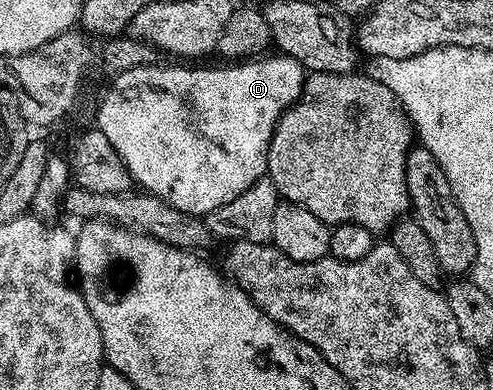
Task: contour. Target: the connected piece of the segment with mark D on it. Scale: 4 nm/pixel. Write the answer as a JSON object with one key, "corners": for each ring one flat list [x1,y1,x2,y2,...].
{"corners":[[275,53,275,58,271,56,262,56,257,60,246,60,241,64,224,64,222,68,202,68,192,70,188,64,174,64,178,66,162,66,155,64,153,66,141,66,124,70,113,75,114,87,102,98,102,103,98,106,98,121,96,126,108,136,108,144,116,148,116,152,128,168,131,179,138,182,143,191,148,194,154,194,157,198,167,202,172,208,176,208,182,214,191,216,205,216,216,208,228,204,228,200,236,200,240,192,248,192,252,184,256,184,259,178,267,173,266,154,270,151,270,141,274,135,274,130,278,126,278,120,287,108,294,105,302,97,302,84,306,80,307,71,303,70,300,63,295,58,287,58,285,54]]}

